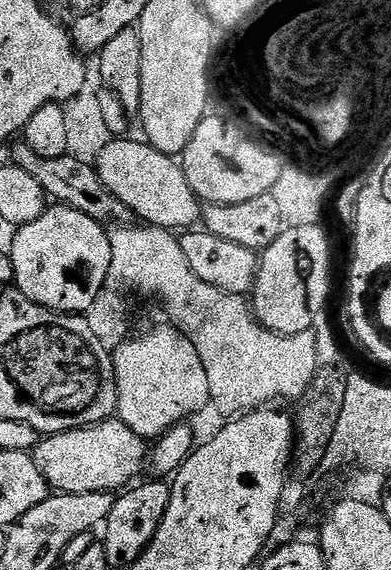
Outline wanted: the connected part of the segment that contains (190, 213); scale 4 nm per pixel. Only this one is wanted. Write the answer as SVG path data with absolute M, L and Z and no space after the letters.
M113 138L98 153L94 166L102 185L126 205L129 213L135 218L137 215L141 224L173 233L191 228L195 224L192 222L201 218L202 203L187 184L181 164L173 156L158 153L147 142L135 143L128 138Z

